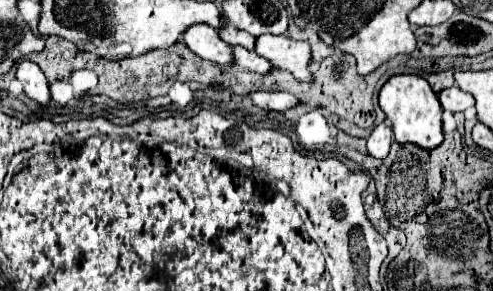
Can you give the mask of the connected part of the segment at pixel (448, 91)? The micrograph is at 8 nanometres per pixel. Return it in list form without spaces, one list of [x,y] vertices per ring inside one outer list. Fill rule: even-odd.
[[[451,86],[451,88],[445,88],[439,92],[439,102],[445,110],[449,112],[463,112],[465,108],[473,106],[473,96],[469,96],[467,92],[459,90],[457,86]]]

